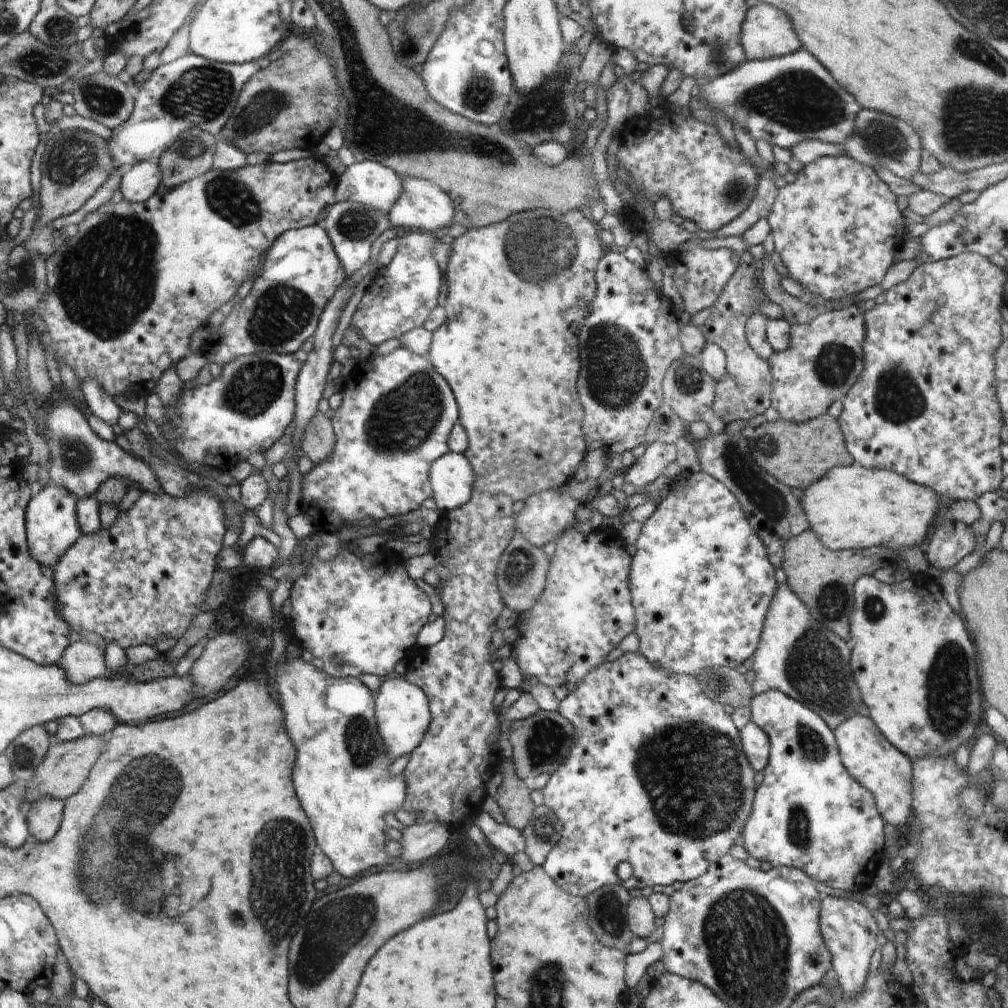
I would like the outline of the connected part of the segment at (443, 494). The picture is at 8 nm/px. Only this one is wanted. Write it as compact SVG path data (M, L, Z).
M451 451L430 466L428 477L440 513L458 510L468 503L476 480L466 456Z

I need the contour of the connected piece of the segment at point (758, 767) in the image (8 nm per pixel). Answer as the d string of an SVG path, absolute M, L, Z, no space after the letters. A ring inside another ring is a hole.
M750 722L739 730L741 746L754 773L764 771L769 760L769 739L756 724Z

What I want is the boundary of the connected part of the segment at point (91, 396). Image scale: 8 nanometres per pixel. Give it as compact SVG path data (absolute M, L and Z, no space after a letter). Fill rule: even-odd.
M93 378L81 382L84 393L84 406L89 412L112 426L119 422L121 408L117 406L115 398L105 393L103 387Z

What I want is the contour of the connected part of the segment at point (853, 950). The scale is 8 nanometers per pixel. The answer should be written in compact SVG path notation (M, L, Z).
M823 896L820 902L819 924L826 948L832 956L832 969L836 981L842 988L843 998L852 998L864 990L864 978L870 971L870 960L878 944L876 937L880 932L871 912L860 902L847 898Z

